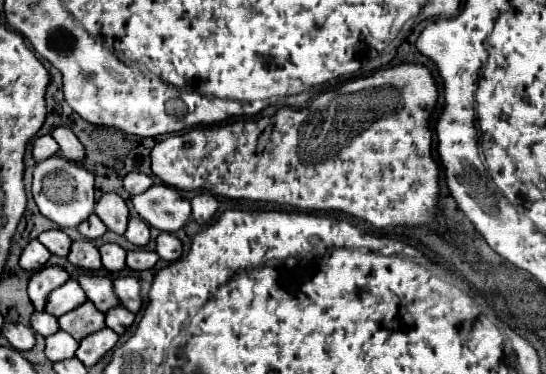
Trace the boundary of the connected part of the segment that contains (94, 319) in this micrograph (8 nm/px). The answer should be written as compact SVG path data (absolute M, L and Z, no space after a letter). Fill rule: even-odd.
M86 301L84 305L80 305L80 309L72 309L70 313L58 319L60 329L70 333L76 341L82 341L84 337L106 327L104 321L106 321L106 315L100 313L92 301Z

